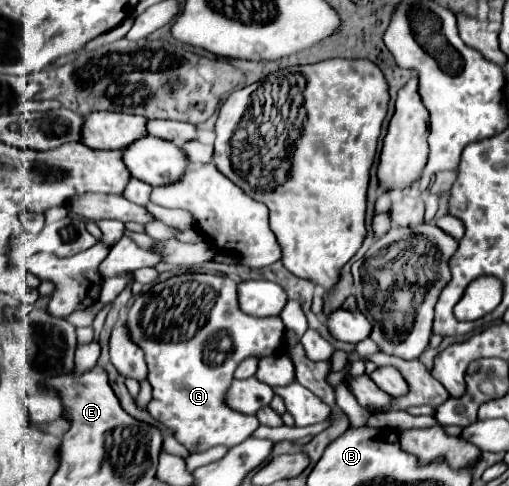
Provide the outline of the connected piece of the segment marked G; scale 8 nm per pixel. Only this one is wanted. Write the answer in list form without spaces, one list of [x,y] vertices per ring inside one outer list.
[[[181,274],[165,282],[157,282],[145,294],[139,294],[133,306],[127,312],[127,328],[131,342],[135,342],[145,352],[145,362],[149,366],[149,384],[152,388],[152,399],[147,406],[149,414],[169,428],[179,444],[189,452],[203,452],[211,446],[225,444],[235,446],[251,436],[259,426],[255,416],[243,416],[235,410],[229,410],[223,402],[227,388],[231,386],[235,368],[249,356],[265,358],[283,352],[283,334],[285,326],[279,316],[255,318],[247,316],[237,306],[235,296],[237,282],[229,276],[215,274]]]

